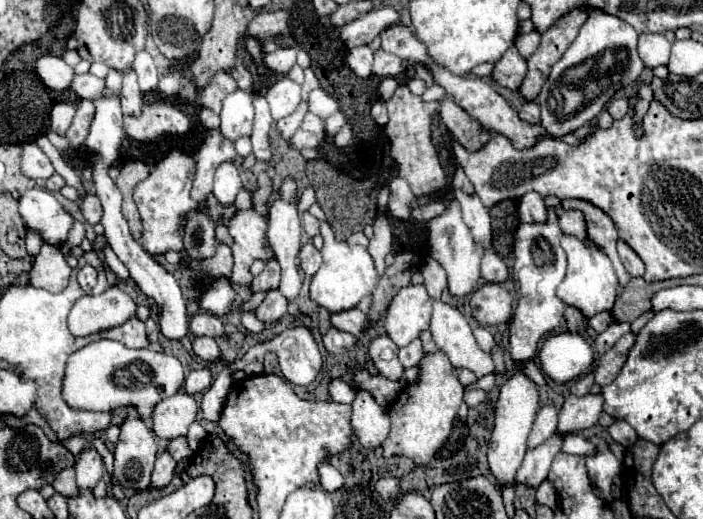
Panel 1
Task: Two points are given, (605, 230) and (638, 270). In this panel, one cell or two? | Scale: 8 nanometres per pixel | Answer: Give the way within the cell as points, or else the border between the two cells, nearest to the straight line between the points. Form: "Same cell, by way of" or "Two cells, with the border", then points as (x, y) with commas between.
Two cells, with the border (619, 239), (619, 242), (617, 243), (617, 251), (620, 260), (624, 265), (624, 268), (628, 271), (628, 274), (630, 274), (631, 277)

